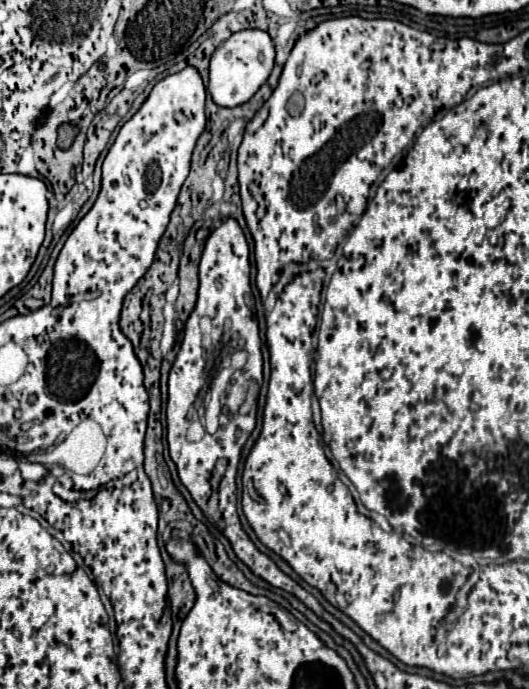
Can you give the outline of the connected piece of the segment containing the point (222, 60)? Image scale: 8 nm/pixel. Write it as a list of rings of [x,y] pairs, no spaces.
[[[246,29],[226,39],[212,55],[208,93],[220,107],[238,107],[252,99],[252,95],[266,83],[274,67],[274,43],[266,31]]]

